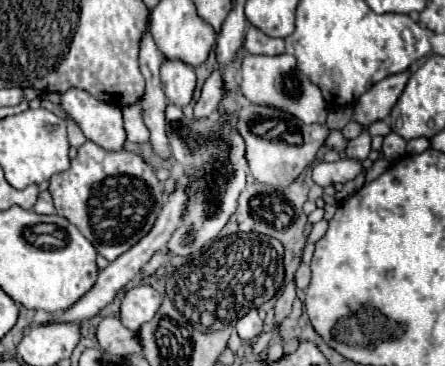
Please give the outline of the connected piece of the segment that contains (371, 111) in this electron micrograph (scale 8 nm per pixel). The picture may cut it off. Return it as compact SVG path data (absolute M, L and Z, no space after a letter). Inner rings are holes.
M407 70L407 72L393 74L381 82L377 82L353 106L353 120L359 122L361 126L371 126L377 120L385 120L391 112L391 106L397 102L399 94L403 92L409 74L411 72Z

